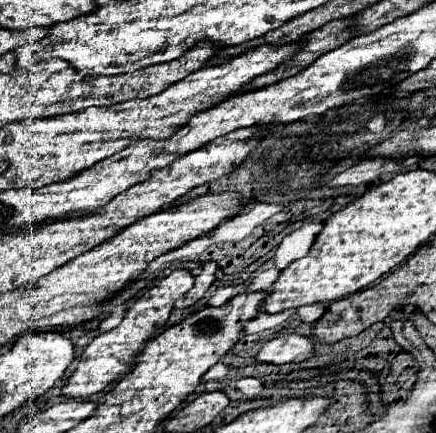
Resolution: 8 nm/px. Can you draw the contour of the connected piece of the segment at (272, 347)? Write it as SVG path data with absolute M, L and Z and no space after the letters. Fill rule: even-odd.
M279 335L263 345L263 349L257 355L257 361L261 363L293 363L299 357L313 357L315 355L315 345L309 337L305 335Z

